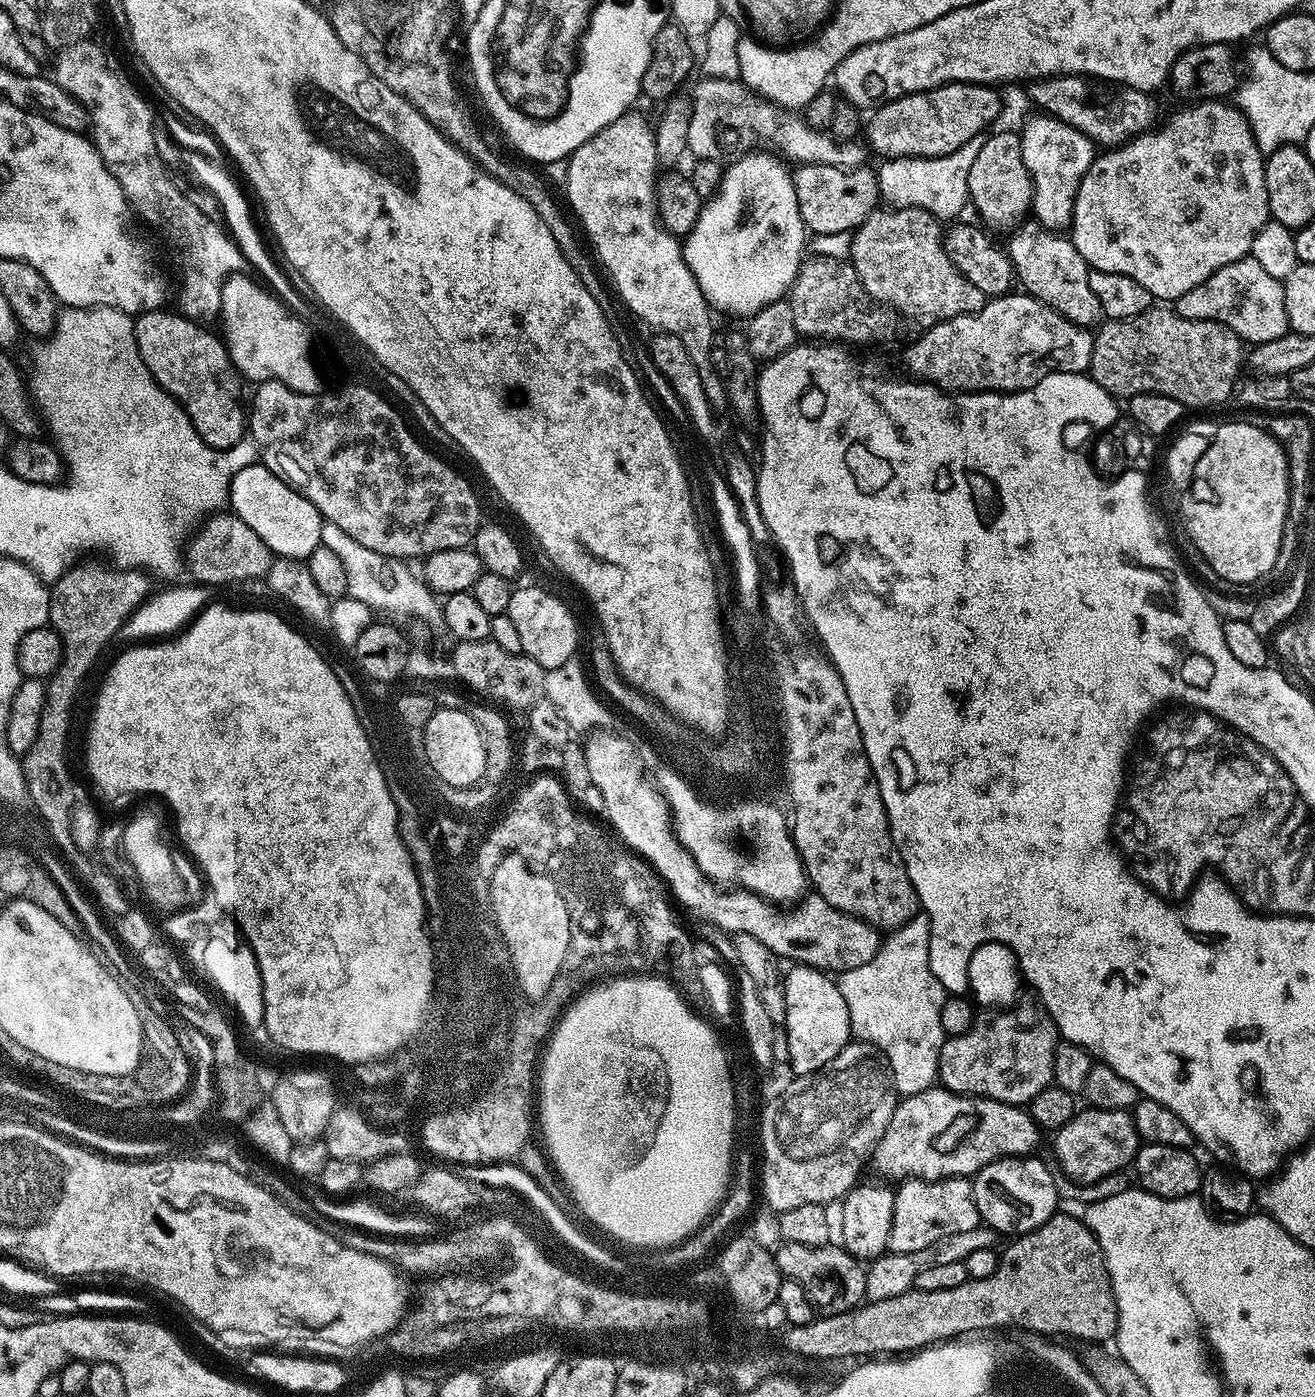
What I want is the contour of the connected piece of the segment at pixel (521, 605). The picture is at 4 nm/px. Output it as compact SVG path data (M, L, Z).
M513 587L510 606L506 613L510 622L514 622L514 630L518 630L518 642L520 650L524 655L534 658L538 666L547 669L560 666L568 659L577 655L576 651L576 620L572 617L572 612L555 596L552 592L547 592L544 588L520 588Z

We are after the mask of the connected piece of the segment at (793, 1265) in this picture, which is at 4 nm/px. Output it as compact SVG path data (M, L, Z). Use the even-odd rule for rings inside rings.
M781 1243L779 1247L775 1249L774 1255L781 1277L798 1282L798 1286L806 1290L808 1301L821 1313L850 1312L865 1299L865 1265L851 1256L844 1247L832 1248L831 1243L822 1246Z

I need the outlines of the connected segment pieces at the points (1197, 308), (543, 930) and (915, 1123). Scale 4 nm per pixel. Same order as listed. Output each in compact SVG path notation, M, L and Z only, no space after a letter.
M1250 254L1242 257L1238 262L1230 262L1230 266L1222 266L1222 270L1210 274L1206 282L1182 294L1182 298L1174 301L1174 310L1187 320L1217 320L1219 324L1229 328L1235 336L1239 336L1241 341L1248 343L1249 340L1249 345L1252 346L1274 342L1274 338L1282 338L1290 330L1282 281L1272 277Z
M519 855L515 859L505 860L496 872L495 884L492 884L492 897L500 926L512 945L516 967L519 969L514 976L515 983L524 984L520 985L522 991L530 994L534 1002L551 989L551 983L554 982L555 975L567 956L572 931L566 902L562 902L562 894L558 894L551 878L533 870L529 861Z
M933 1086L922 1093L905 1095L899 1101L886 1126L884 1136L870 1153L870 1160L884 1176L895 1182L905 1180L947 1180L949 1178L972 1178L980 1169L995 1160L1013 1156L1027 1157L1037 1151L1042 1136L1041 1129L1023 1107L987 1100L985 1096L963 1096L943 1086Z

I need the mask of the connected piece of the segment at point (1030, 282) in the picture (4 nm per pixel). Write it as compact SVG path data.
M1028 222L1015 229L1007 240L1006 251L1012 259L1015 279L1027 295L1050 306L1079 328L1091 329L1105 319L1098 297L1090 290L1089 266L1067 235Z

